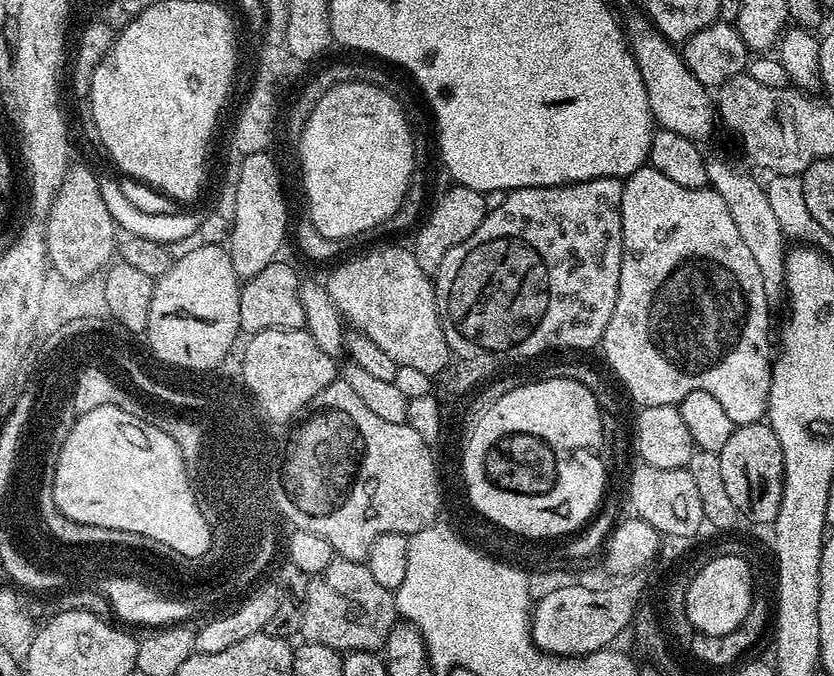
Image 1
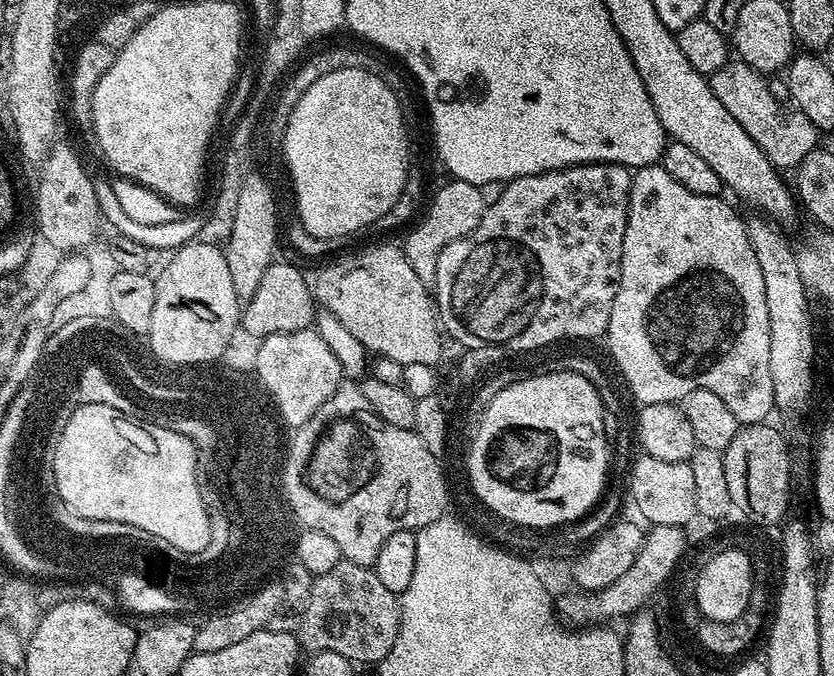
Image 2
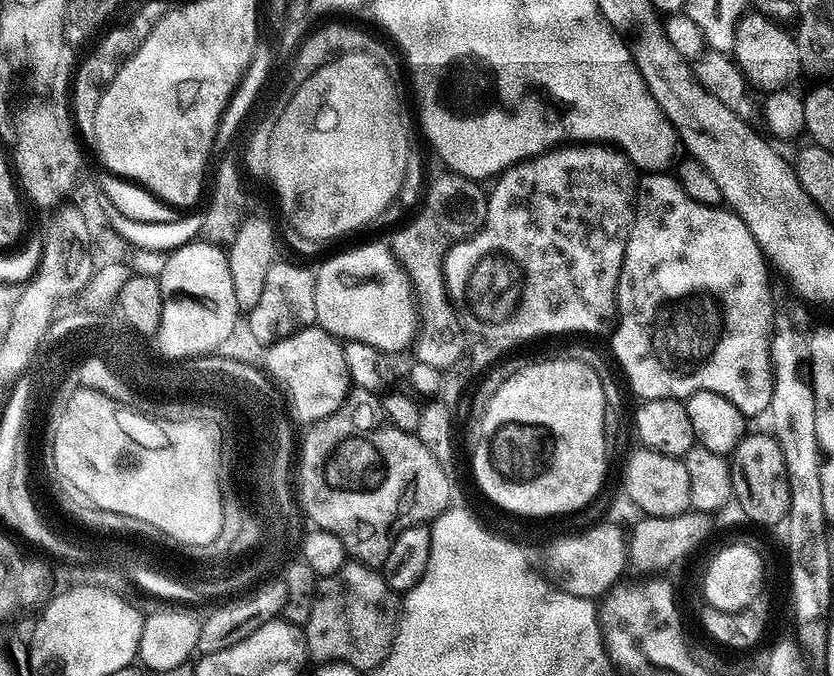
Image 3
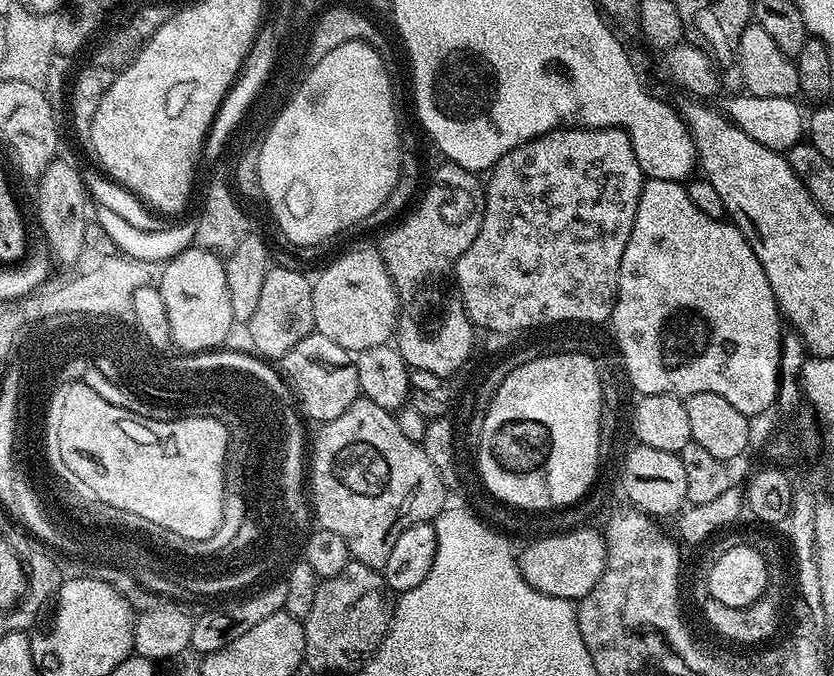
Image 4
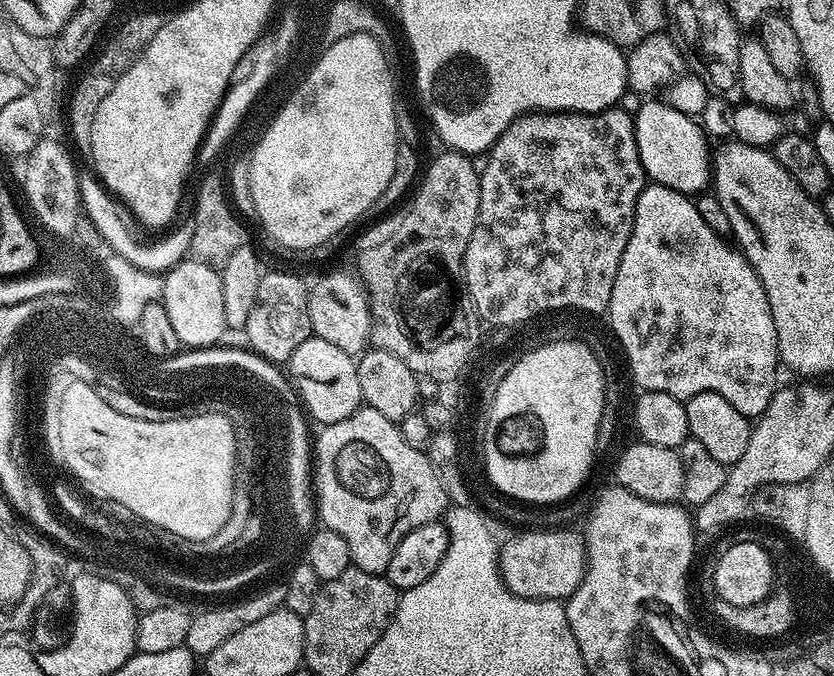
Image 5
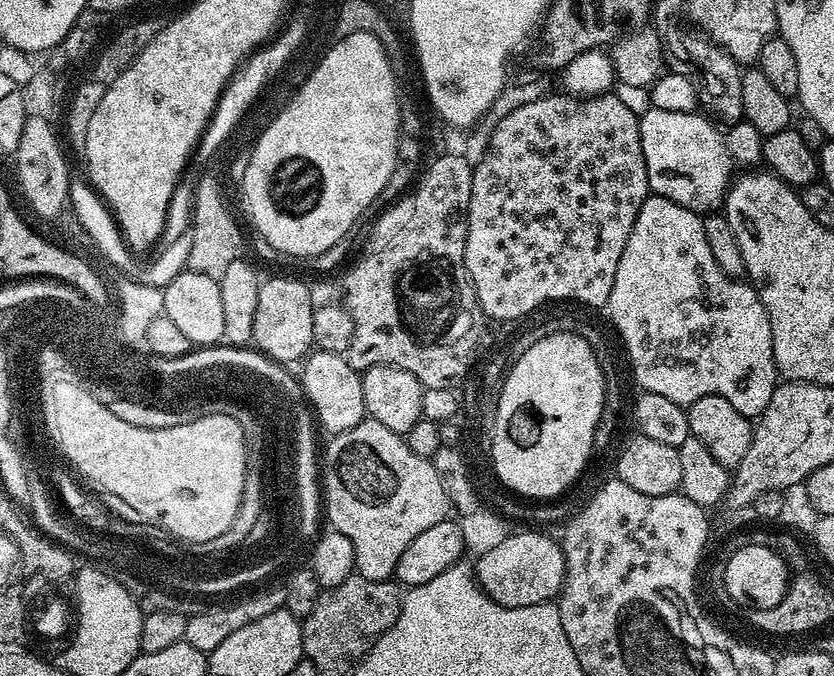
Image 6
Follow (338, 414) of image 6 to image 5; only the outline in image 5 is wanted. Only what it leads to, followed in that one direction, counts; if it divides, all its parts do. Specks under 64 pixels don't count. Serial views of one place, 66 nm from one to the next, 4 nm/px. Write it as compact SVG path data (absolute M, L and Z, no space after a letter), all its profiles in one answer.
M309 335L298 350L288 360L286 365L287 375L290 377L290 383L295 388L299 397L299 402L303 411L313 420L317 420L317 425L333 424L342 422L342 418L350 418L350 414L357 412L362 406L362 386L358 386L358 360L356 356L346 354L346 350L338 350L338 346L326 342L326 338L318 338Z

